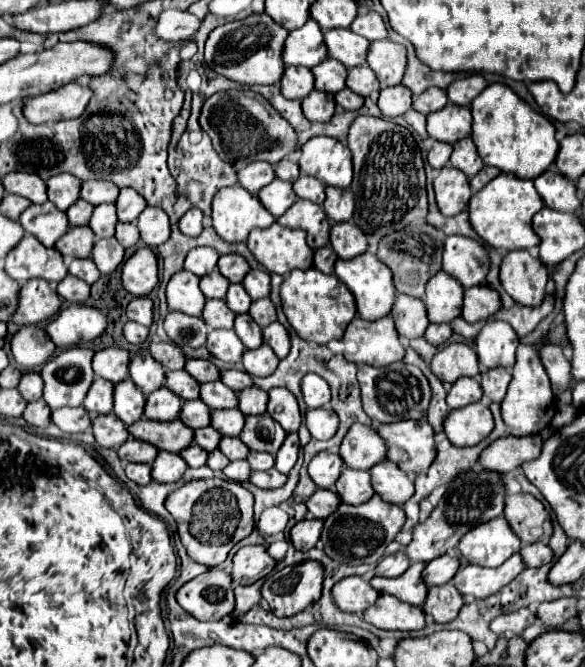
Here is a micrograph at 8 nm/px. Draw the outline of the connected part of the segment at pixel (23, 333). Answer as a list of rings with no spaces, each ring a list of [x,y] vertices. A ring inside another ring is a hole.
[[[41,325],[21,327],[11,339],[15,363],[23,371],[33,371],[45,365],[47,359],[55,353],[55,349],[57,349],[55,343],[51,341],[51,337],[47,337]]]

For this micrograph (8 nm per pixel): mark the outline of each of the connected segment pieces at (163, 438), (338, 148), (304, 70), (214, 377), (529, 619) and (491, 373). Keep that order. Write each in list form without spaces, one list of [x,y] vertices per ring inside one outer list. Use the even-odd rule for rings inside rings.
[[[141,419],[129,427],[129,433],[137,439],[153,443],[157,449],[163,451],[173,451],[181,453],[193,443],[193,431],[183,423],[183,421],[151,421],[151,419]],[[175,423],[175,425],[171,425]]]
[[[313,137],[301,147],[301,169],[333,187],[349,187],[353,179],[353,157],[349,147],[333,137]]]
[[[287,67],[281,77],[281,93],[287,99],[303,99],[313,91],[313,73],[309,67]]]
[[[189,359],[185,365],[185,371],[189,375],[193,375],[199,383],[207,383],[207,381],[219,381],[221,379],[221,371],[217,365],[213,365],[211,361],[205,359]]]
[[[523,607],[519,611],[495,617],[495,621],[491,623],[491,631],[495,631],[497,635],[521,635],[535,621],[537,613],[531,611],[529,607]]]
[[[495,367],[481,373],[481,389],[491,401],[503,401],[509,383],[511,383],[511,373],[505,367]]]

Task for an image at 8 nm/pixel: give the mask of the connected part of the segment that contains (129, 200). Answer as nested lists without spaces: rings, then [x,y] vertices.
[[[121,189],[119,197],[117,197],[117,213],[119,213],[119,221],[129,221],[135,223],[139,213],[147,207],[147,201],[135,191],[135,189]]]

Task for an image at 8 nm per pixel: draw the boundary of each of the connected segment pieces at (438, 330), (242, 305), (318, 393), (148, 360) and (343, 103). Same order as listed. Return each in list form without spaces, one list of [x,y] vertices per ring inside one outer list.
[[[431,323],[425,331],[425,339],[431,343],[431,345],[443,345],[447,343],[447,339],[451,337],[451,325],[449,323]]]
[[[241,283],[231,285],[227,291],[227,305],[235,311],[235,313],[247,313],[249,305],[251,305],[251,297],[247,295],[245,287]]]
[[[305,375],[301,381],[301,391],[307,407],[325,407],[331,403],[329,383],[319,375]]]
[[[147,347],[133,353],[131,363],[129,363],[129,377],[145,393],[145,396],[165,385],[163,367],[159,365],[159,361],[153,359]]]
[[[343,89],[343,91],[335,93],[335,101],[345,111],[357,111],[359,107],[363,107],[363,97],[351,89]]]

